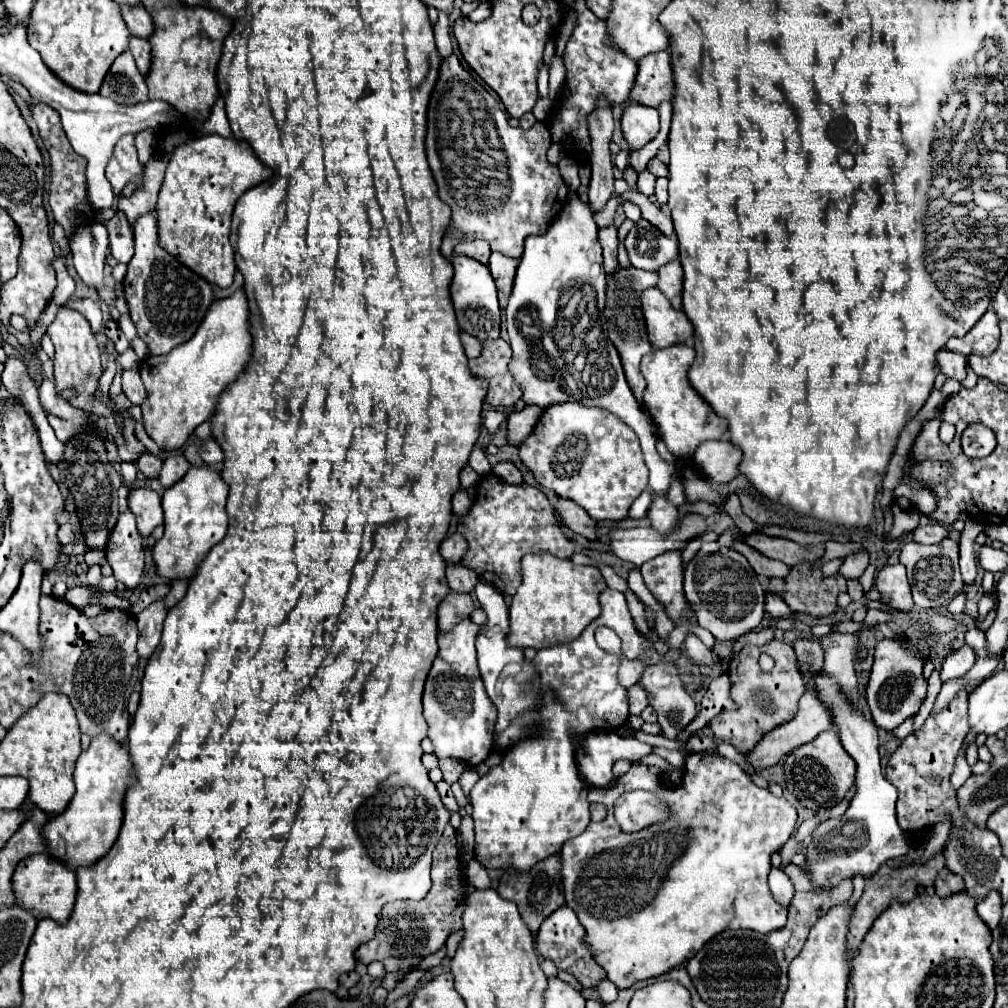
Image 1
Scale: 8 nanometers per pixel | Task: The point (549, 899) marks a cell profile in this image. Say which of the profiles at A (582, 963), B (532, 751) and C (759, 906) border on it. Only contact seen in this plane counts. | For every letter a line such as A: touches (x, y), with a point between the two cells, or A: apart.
A: touches (550, 915)
B: touches (532, 866)
C: touches (562, 878)

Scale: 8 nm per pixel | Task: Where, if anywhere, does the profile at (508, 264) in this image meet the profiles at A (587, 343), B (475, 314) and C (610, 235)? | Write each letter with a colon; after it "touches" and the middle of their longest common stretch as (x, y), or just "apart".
A: touches (514, 277)
B: touches (492, 277)
C: apart

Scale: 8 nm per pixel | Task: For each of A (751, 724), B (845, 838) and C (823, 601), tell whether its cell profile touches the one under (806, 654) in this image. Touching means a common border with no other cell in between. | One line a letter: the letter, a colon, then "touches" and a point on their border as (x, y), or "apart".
A: touches (795, 656)
B: touches (814, 673)
C: apart

